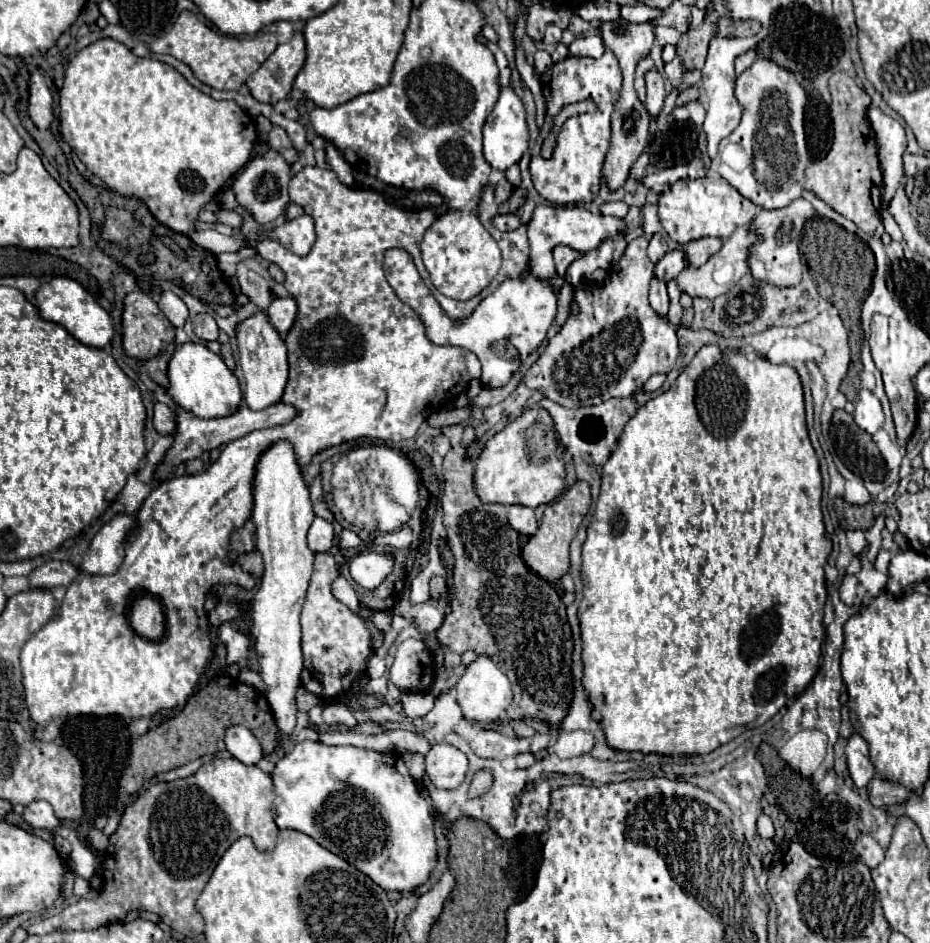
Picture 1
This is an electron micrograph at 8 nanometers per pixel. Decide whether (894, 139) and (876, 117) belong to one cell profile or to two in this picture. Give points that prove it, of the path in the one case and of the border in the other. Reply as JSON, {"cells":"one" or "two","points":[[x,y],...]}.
{"cells":"one","points":[[884,128]]}

